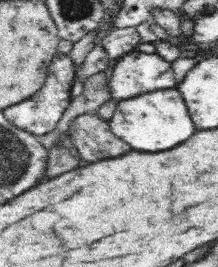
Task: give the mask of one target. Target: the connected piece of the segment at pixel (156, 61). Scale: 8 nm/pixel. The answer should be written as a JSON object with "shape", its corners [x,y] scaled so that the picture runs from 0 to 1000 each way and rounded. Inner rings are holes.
{"shape":[[[606,191],[541,210],[500,258],[509,375],[587,378],[647,352],[720,337],[807,333],[821,318],[798,296],[784,232],[725,199]]]}

